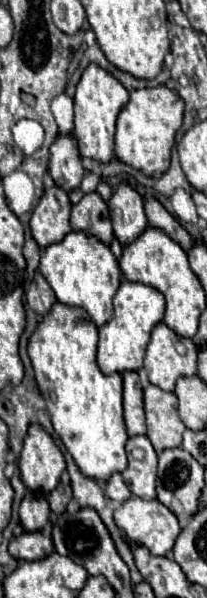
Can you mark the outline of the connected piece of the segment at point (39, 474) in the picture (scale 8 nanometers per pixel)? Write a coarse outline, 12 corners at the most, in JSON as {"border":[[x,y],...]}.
{"border":[[31,424],[19,458],[21,482],[49,494],[65,458]]}

